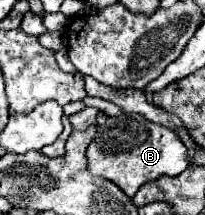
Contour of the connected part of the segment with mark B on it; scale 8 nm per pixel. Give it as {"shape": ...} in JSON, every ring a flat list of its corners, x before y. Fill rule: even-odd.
{"shape":[[141,114,107,118,103,126,97,126,97,132,87,148,87,160,91,174,115,182,129,198,133,198,143,184,161,176,177,176,189,166,187,148,177,132,145,120]]}

